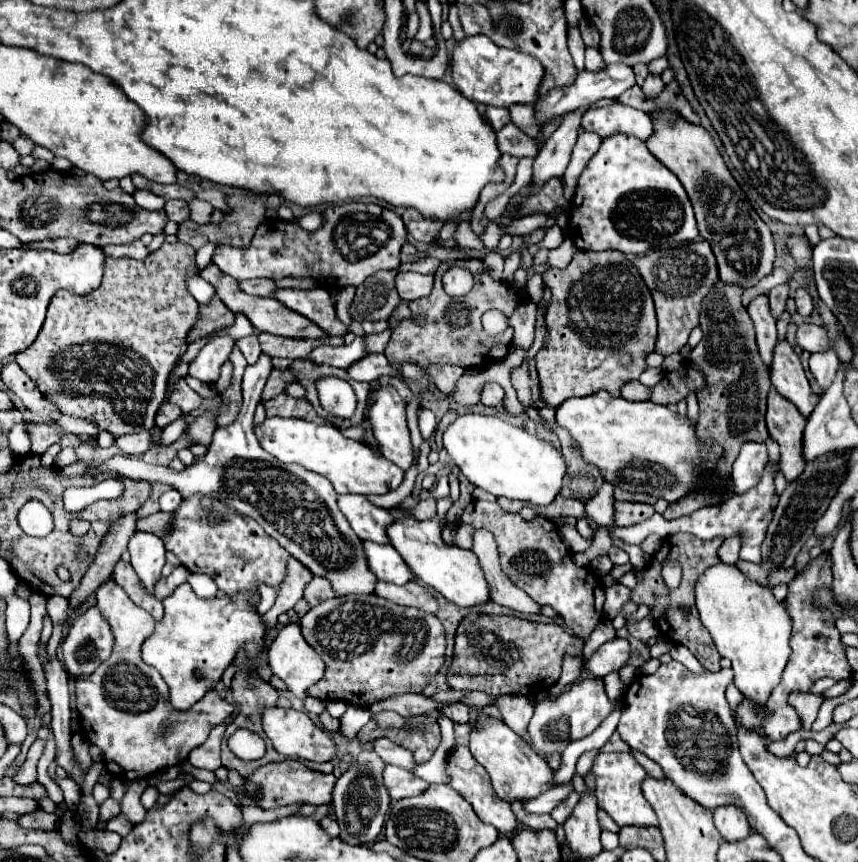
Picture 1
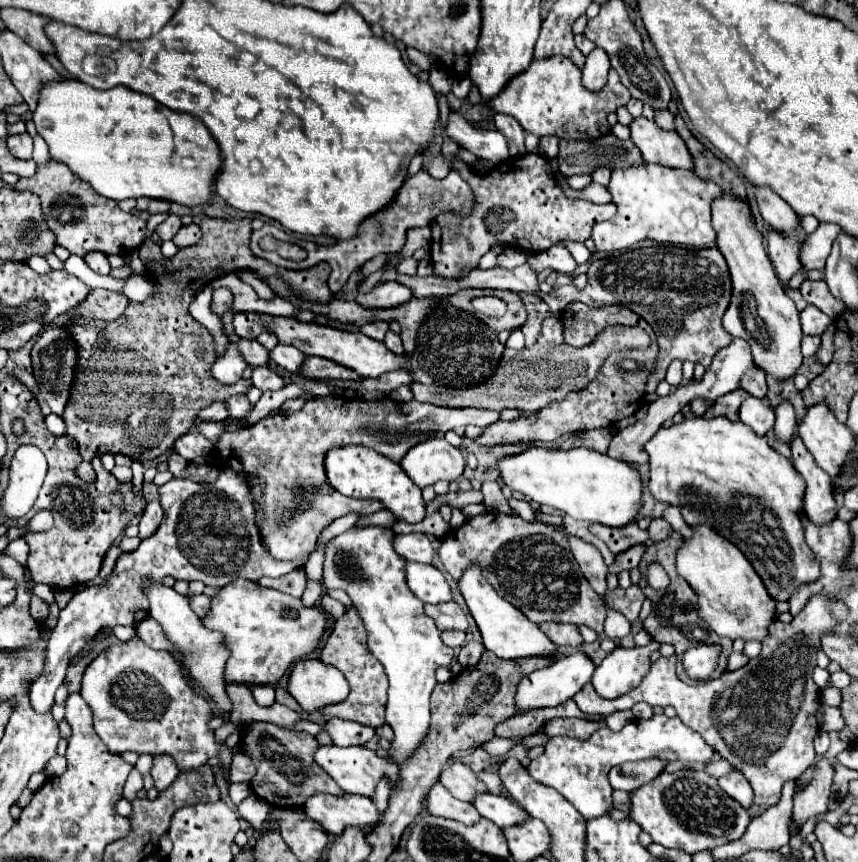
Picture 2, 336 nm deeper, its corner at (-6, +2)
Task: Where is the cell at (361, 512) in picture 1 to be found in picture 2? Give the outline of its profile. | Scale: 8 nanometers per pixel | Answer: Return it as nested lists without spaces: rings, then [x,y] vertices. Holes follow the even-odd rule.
[[[404,534],[394,538],[394,548],[400,556],[408,562],[432,564],[434,560],[434,546],[426,534]]]

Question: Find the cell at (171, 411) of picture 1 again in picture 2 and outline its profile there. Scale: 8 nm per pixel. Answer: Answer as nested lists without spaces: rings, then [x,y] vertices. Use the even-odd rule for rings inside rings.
[[[214,402],[214,404],[210,404],[208,408],[204,408],[204,410],[200,410],[200,420],[204,420],[204,422],[222,422],[222,420],[226,420],[230,414],[226,412],[226,402]]]

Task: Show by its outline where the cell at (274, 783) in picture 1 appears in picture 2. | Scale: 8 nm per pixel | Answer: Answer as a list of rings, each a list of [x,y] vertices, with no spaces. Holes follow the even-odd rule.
[[[330,794],[310,796],[304,806],[304,812],[318,820],[328,834],[340,836],[348,826],[372,830],[380,822],[380,812],[374,808],[374,802],[364,796],[346,794],[342,798]]]

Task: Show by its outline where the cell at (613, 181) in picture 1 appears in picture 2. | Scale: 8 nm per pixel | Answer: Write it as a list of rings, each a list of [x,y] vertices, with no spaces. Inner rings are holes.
[[[646,162],[626,170],[614,170],[608,190],[618,210],[614,218],[596,224],[592,230],[592,240],[600,252],[624,250],[640,240],[656,240],[688,248],[708,248],[716,244],[716,232],[710,222],[710,204],[722,194],[722,188],[714,182],[698,178],[692,170],[666,168]]]

